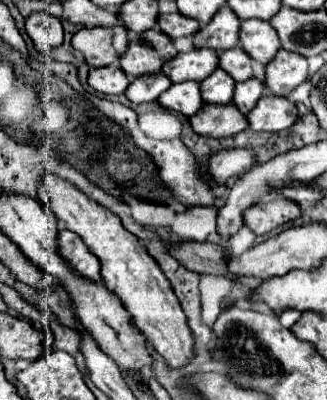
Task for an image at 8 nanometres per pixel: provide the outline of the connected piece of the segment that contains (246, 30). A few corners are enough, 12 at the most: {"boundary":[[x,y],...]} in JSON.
{"boundary":[[246,19],[240,47],[258,63],[268,63],[280,39],[268,21]]}

